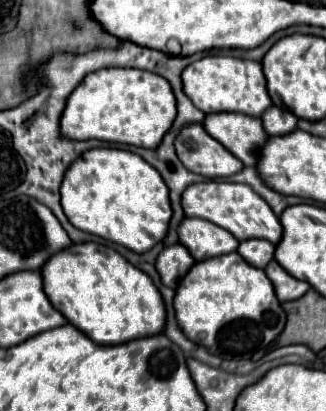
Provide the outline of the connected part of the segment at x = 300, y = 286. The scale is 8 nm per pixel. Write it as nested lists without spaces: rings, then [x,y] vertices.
[[[269,261],[269,267],[265,267],[267,277],[271,279],[273,287],[275,287],[275,295],[279,295],[279,301],[293,301],[299,299],[301,295],[305,295],[305,291],[309,289],[309,283],[301,283],[299,279],[293,279],[281,265],[277,265],[275,261]]]

